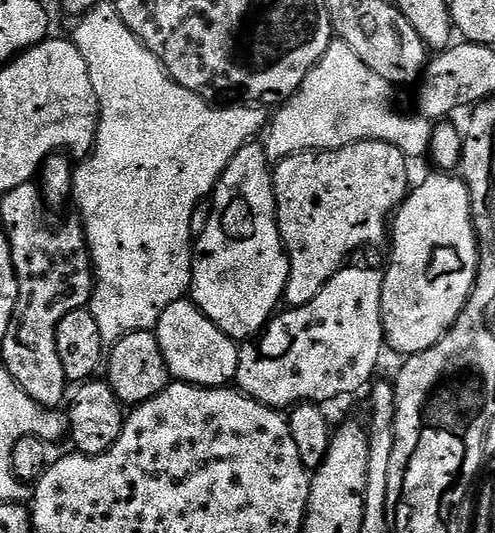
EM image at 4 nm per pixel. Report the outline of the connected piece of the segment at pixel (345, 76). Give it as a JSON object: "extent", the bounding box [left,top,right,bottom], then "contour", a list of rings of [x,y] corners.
{"extent":[263,39,434,163],"contour":[[[340,39],[330,41],[319,63],[315,63],[307,79],[303,79],[301,88],[276,110],[278,113],[274,115],[273,122],[270,123],[269,130],[263,138],[267,159],[270,163],[276,163],[291,155],[342,149],[360,141],[386,141],[399,147],[399,151],[403,151],[407,159],[424,158],[429,152],[434,122],[428,117],[420,115],[408,117],[407,114],[400,113],[396,103],[393,102],[393,93],[395,93],[394,86],[390,85],[387,79],[383,79],[383,75],[375,75],[375,71],[371,71],[371,67],[367,67],[367,63],[363,63],[363,59],[355,55],[354,49],[347,47],[347,43],[343,43]]]}

